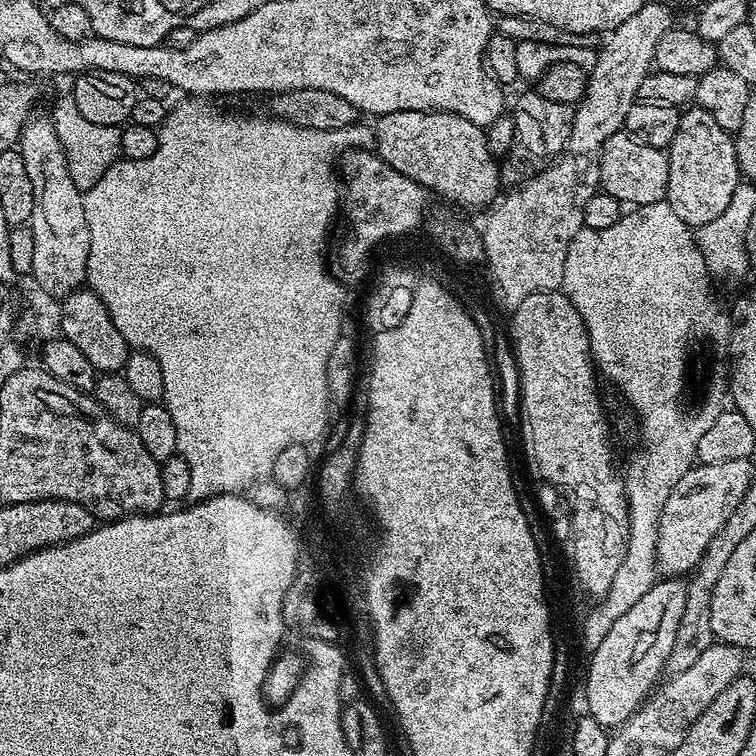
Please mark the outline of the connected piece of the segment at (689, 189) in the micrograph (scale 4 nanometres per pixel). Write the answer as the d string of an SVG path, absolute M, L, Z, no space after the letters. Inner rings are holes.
M692 106L681 111L678 134L674 134L666 151L670 166L666 202L670 210L693 230L718 218L730 206L730 198L742 181L733 133L722 130L706 110Z

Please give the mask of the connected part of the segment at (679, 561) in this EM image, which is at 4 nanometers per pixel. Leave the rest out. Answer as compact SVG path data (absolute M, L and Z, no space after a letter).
M751 459L734 462L697 463L682 478L678 486L670 490L670 498L660 508L658 540L656 542L656 566L665 577L680 578L691 573L702 558L710 538L726 526L726 518L734 514L734 508L754 482Z

